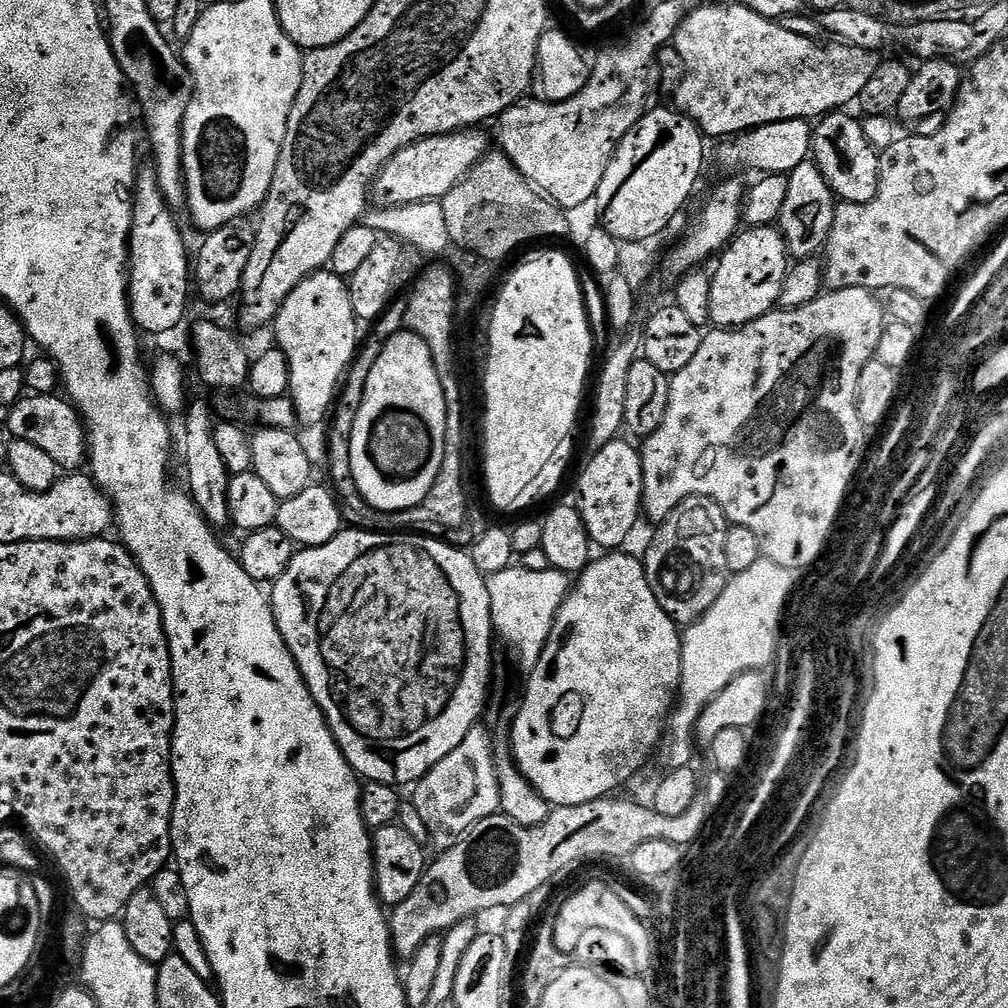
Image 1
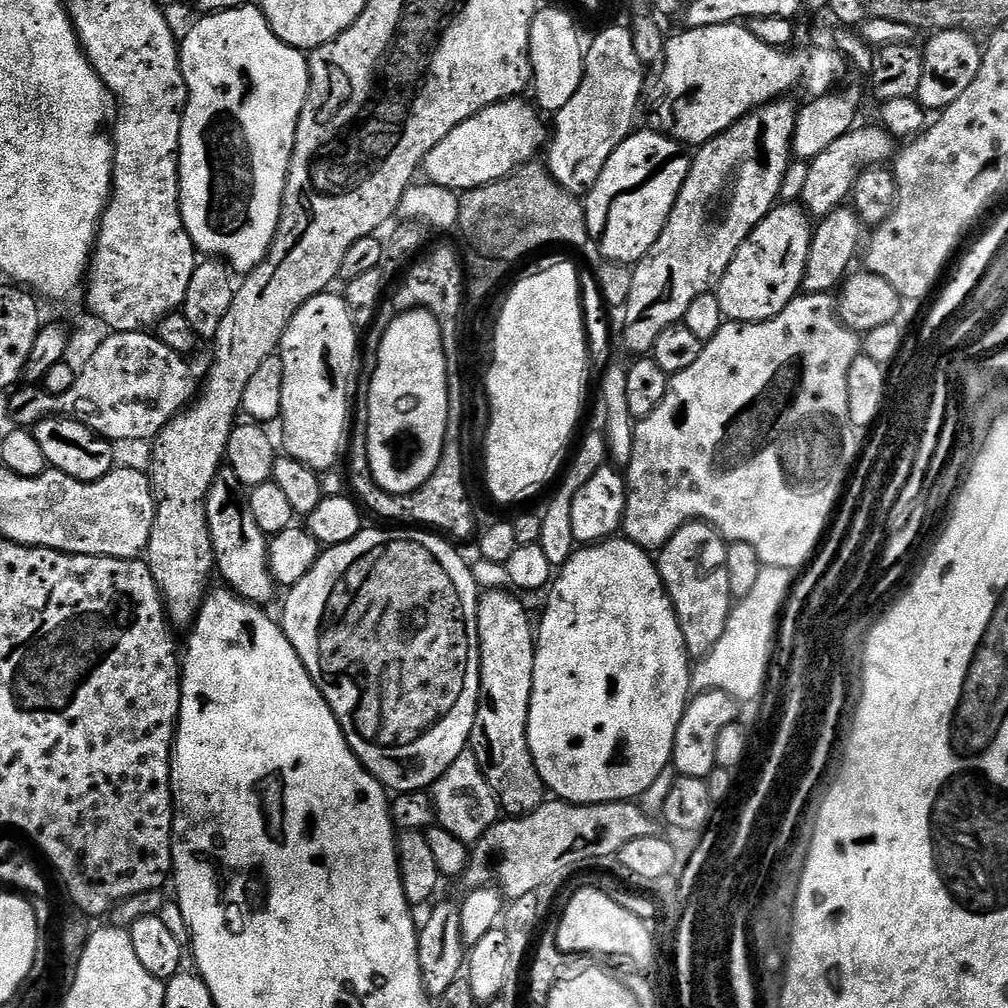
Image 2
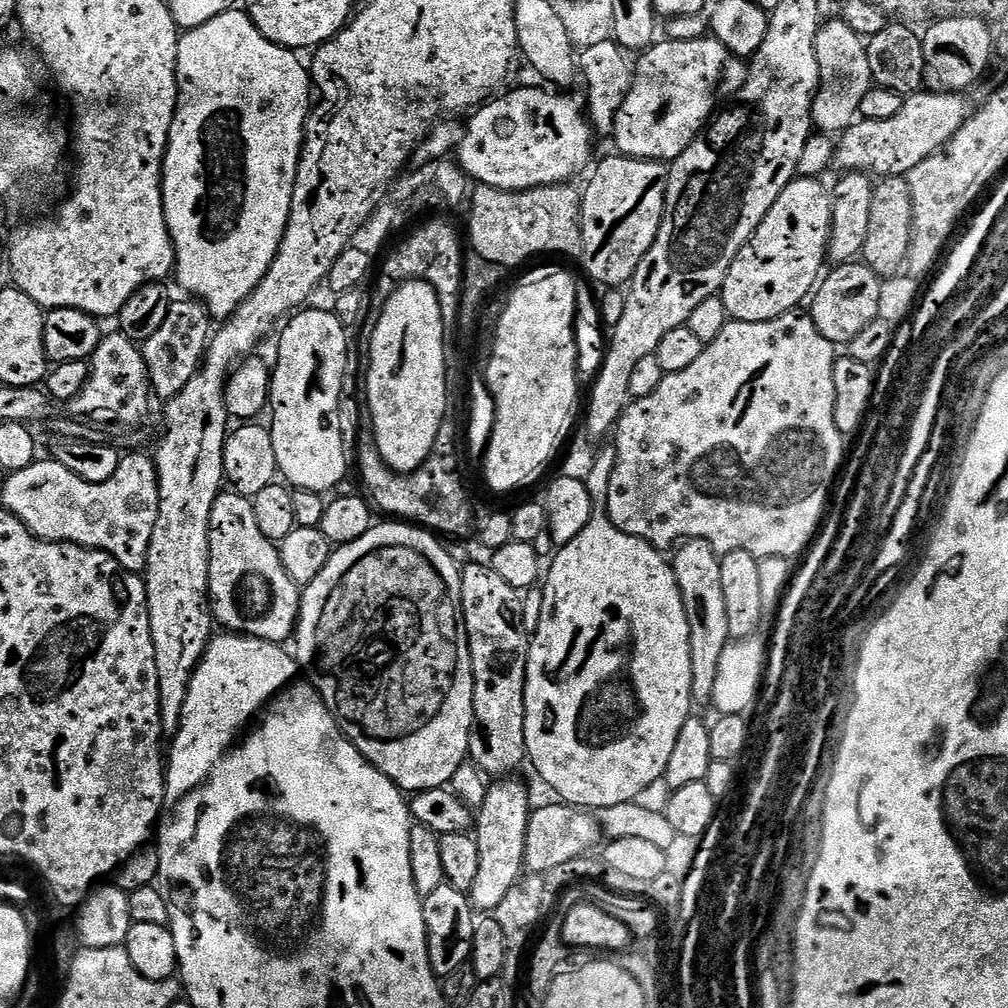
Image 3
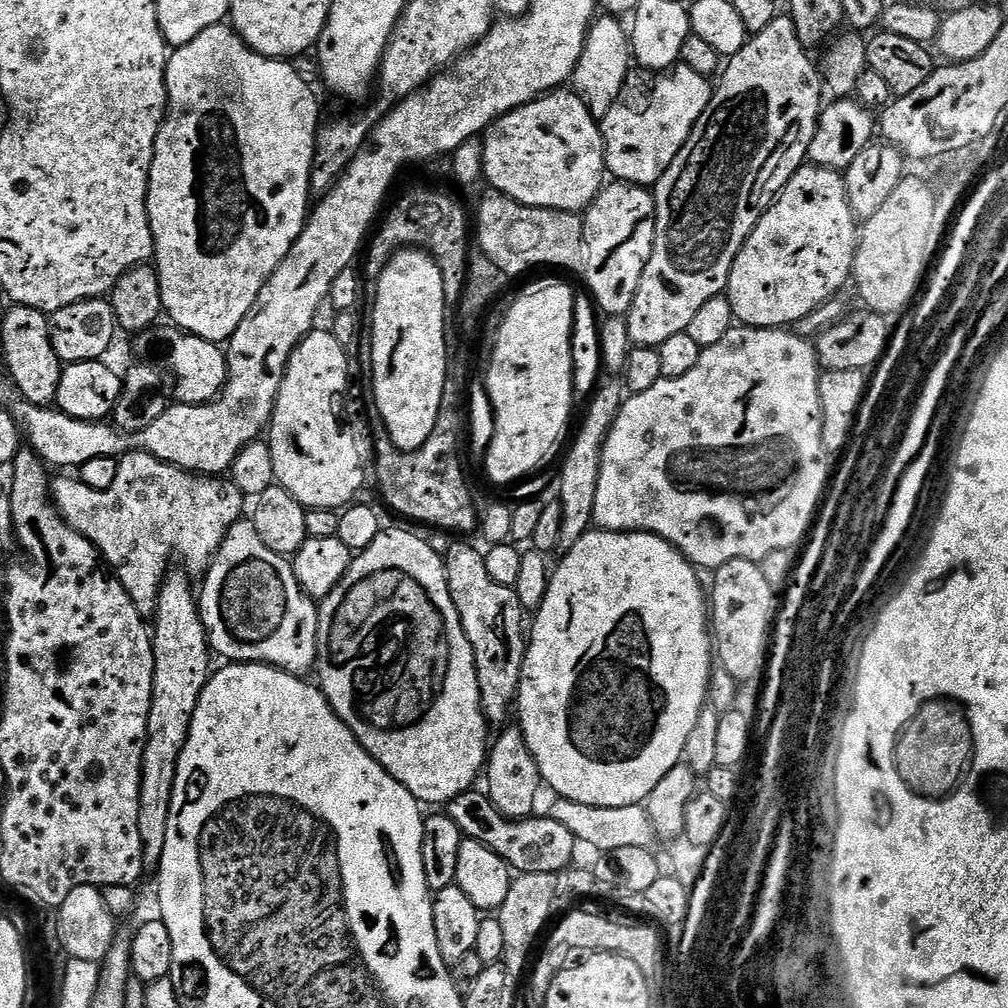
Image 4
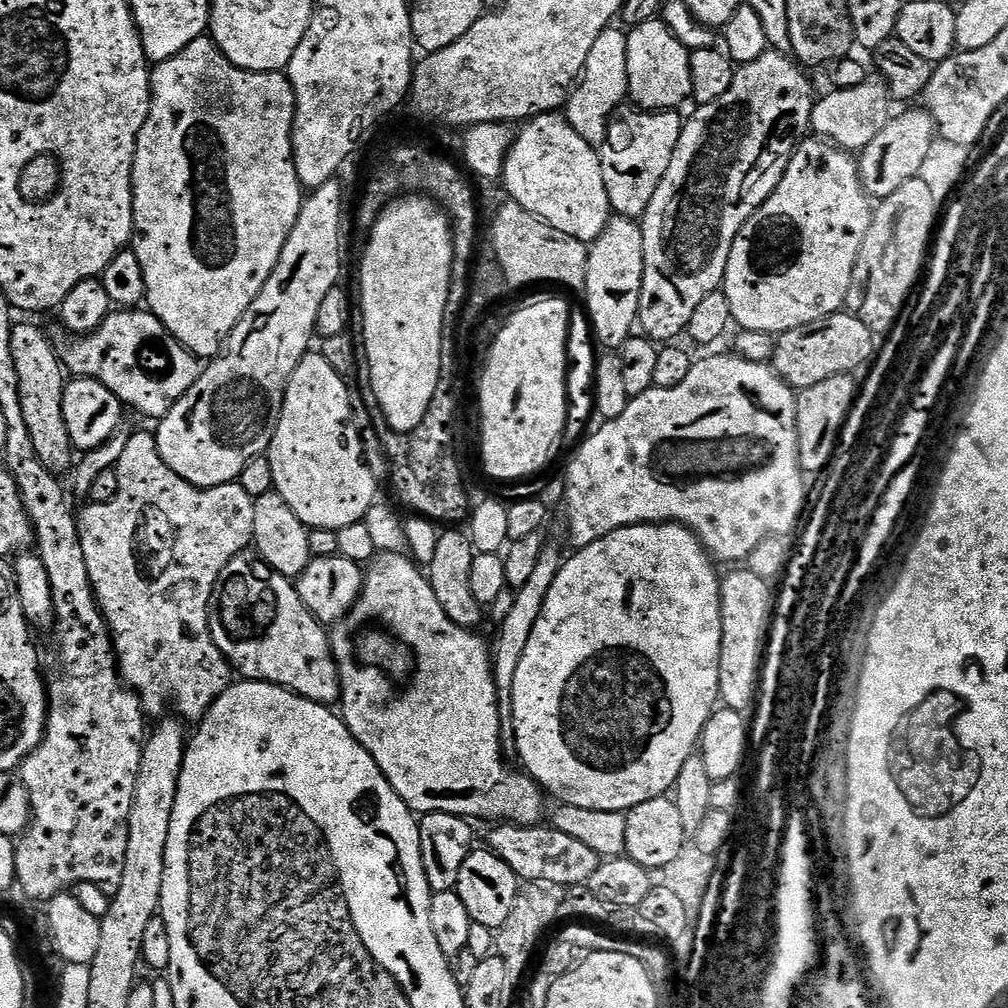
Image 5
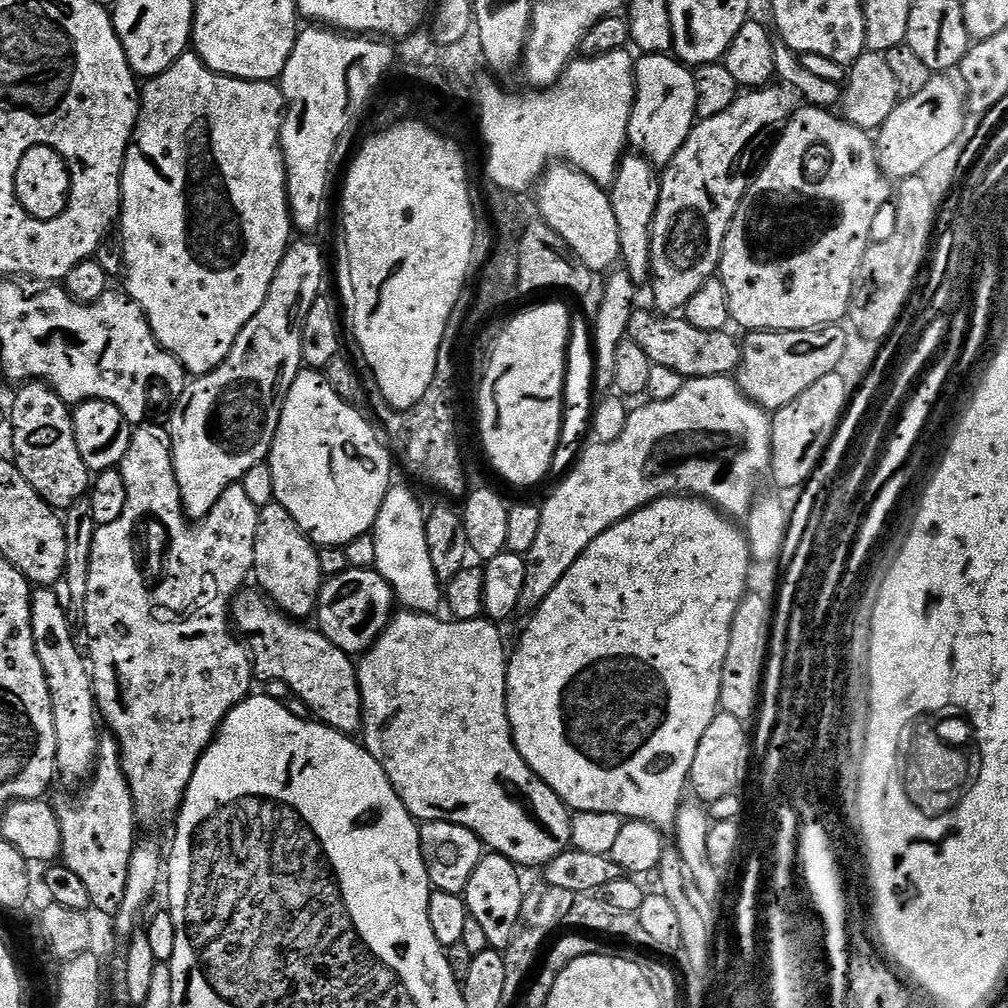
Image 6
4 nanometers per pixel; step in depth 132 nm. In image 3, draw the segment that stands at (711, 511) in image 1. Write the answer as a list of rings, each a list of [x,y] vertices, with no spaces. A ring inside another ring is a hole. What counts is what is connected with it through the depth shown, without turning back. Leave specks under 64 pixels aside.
[[[702,539],[685,541],[675,558],[673,572],[679,583],[686,606],[687,621],[690,622],[690,678],[692,699],[697,705],[711,705],[714,681],[718,678],[718,662],[730,643],[726,600],[722,591],[722,574],[719,555]]]

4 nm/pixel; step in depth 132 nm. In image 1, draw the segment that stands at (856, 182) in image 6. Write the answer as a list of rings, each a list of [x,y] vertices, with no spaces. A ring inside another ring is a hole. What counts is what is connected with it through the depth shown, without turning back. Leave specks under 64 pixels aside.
[[[745,227],[719,253],[716,272],[711,273],[710,318],[717,328],[740,328],[773,311],[780,303],[782,286],[790,267],[788,244],[779,227]]]

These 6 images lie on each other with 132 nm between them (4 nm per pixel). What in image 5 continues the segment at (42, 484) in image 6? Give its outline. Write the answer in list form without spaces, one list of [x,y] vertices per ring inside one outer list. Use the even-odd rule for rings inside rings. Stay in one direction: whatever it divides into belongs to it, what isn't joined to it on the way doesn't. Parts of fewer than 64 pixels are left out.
[[[13,323],[10,334],[10,348],[18,370],[18,394],[22,398],[22,412],[26,417],[26,426],[34,448],[38,450],[40,461],[51,472],[64,474],[74,464],[72,439],[64,417],[64,386],[66,369],[62,363],[61,353],[56,352],[52,340],[36,324]]]

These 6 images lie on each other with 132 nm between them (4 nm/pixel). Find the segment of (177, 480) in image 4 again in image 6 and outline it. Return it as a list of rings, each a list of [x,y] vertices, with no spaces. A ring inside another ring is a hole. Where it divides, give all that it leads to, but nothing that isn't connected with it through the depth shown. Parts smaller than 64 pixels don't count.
[[[145,422],[145,423],[143,423],[143,424],[141,424],[141,425],[139,425],[139,426],[136,426],[136,427],[133,427],[133,429],[132,429],[132,441],[131,441],[131,442],[130,442],[130,450],[126,450],[126,458],[125,458],[125,459],[124,459],[124,461],[123,461],[123,462],[122,462],[122,463],[120,463],[120,467],[119,467],[119,469],[120,469],[120,473],[121,473],[121,474],[122,474],[122,478],[123,478],[123,479],[124,479],[124,481],[125,481],[125,482],[126,482],[126,510],[122,510],[122,515],[121,515],[121,516],[120,516],[120,517],[118,517],[118,519],[117,519],[117,520],[115,520],[115,521],[114,521],[114,522],[110,522],[110,523],[109,523],[109,524],[102,524],[102,525],[99,525],[99,527],[97,527],[97,530],[96,530],[96,532],[95,532],[95,533],[94,533],[94,534],[93,534],[93,546],[92,546],[92,549],[91,549],[91,550],[90,550],[90,562],[89,562],[89,582],[88,582],[88,583],[87,583],[87,593],[86,593],[86,606],[85,606],[85,624],[84,624],[84,626],[83,626],[83,631],[84,631],[84,632],[85,632],[85,633],[87,633],[87,632],[88,632],[88,648],[87,648],[87,644],[86,644],[86,652],[87,652],[87,655],[88,655],[88,656],[89,656],[89,657],[90,657],[90,667],[91,667],[91,670],[92,670],[92,685],[93,685],[93,686],[94,686],[94,694],[95,694],[95,695],[96,695],[96,707],[97,707],[97,709],[98,709],[98,712],[99,712],[99,715],[100,715],[100,716],[101,716],[101,717],[102,717],[102,720],[103,720],[103,723],[104,723],[104,724],[105,724],[105,725],[106,725],[106,728],[107,728],[107,724],[106,724],[106,723],[108,723],[108,728],[109,728],[109,730],[110,730],[110,731],[112,731],[112,732],[113,732],[113,733],[112,733],[112,732],[109,732],[109,733],[111,733],[111,735],[112,735],[112,736],[113,736],[113,737],[114,737],[114,739],[115,739],[115,741],[116,741],[116,743],[117,743],[117,744],[119,744],[119,745],[120,745],[120,761],[121,761],[121,762],[122,762],[122,766],[123,766],[123,767],[124,767],[124,773],[125,773],[125,774],[126,774],[126,778],[127,778],[127,779],[128,779],[128,785],[129,785],[129,786],[130,786],[130,794],[131,794],[131,795],[132,795],[132,797],[133,797],[133,798],[134,798],[134,806],[135,806],[135,807],[136,807],[136,819],[137,819],[137,821],[139,821],[139,823],[140,823],[140,824],[141,824],[141,825],[143,825],[143,827],[144,827],[144,824],[145,824],[145,826],[146,826],[146,827],[148,827],[148,828],[160,828],[160,827],[162,827],[162,826],[163,826],[163,824],[164,824],[164,823],[166,823],[166,822],[167,822],[167,820],[168,820],[168,823],[169,823],[169,822],[172,822],[172,821],[175,821],[175,819],[176,819],[176,817],[177,817],[177,815],[178,815],[178,813],[179,813],[179,810],[180,810],[180,808],[181,808],[181,806],[183,806],[183,805],[184,805],[184,795],[185,795],[185,794],[186,794],[186,790],[187,790],[187,789],[188,789],[188,787],[189,787],[189,786],[190,786],[190,778],[194,778],[194,770],[195,770],[195,769],[196,769],[196,767],[197,767],[197,766],[198,766],[198,762],[199,762],[199,761],[200,761],[200,759],[201,759],[201,758],[202,758],[202,754],[203,754],[203,753],[204,753],[204,751],[206,751],[206,750],[207,750],[207,749],[208,749],[208,748],[209,748],[209,746],[210,746],[210,745],[211,745],[211,744],[212,744],[212,739],[213,739],[213,738],[215,738],[215,737],[216,737],[216,733],[217,733],[217,732],[219,732],[219,731],[220,731],[220,728],[221,728],[221,726],[223,726],[223,725],[224,725],[224,719],[225,719],[225,718],[226,718],[226,717],[228,717],[228,715],[229,715],[229,714],[230,714],[230,710],[234,710],[234,709],[235,709],[235,708],[237,708],[237,707],[238,707],[238,706],[239,706],[239,704],[241,704],[241,702],[242,702],[242,701],[244,701],[244,700],[247,700],[247,699],[248,699],[248,697],[249,697],[249,695],[250,695],[250,693],[251,693],[251,692],[252,692],[252,691],[253,691],[253,688],[252,688],[252,680],[253,680],[253,681],[254,681],[254,669],[253,669],[253,667],[252,667],[252,657],[251,657],[251,655],[250,655],[250,652],[249,652],[249,649],[248,649],[248,648],[247,648],[247,647],[246,647],[246,644],[245,644],[245,641],[244,641],[244,640],[243,640],[243,639],[241,639],[241,637],[240,637],[240,636],[239,636],[239,635],[237,635],[237,633],[236,633],[236,632],[235,632],[235,631],[234,631],[234,628],[233,628],[233,625],[232,625],[232,624],[231,624],[231,623],[230,623],[230,609],[231,609],[231,607],[232,607],[232,600],[233,600],[233,598],[234,598],[234,597],[235,597],[235,596],[236,596],[236,594],[237,594],[237,592],[239,592],[239,591],[240,591],[240,589],[241,589],[241,588],[243,588],[243,587],[245,587],[245,584],[246,584],[246,581],[247,581],[247,580],[244,580],[244,579],[246,579],[246,578],[247,578],[247,576],[249,576],[249,577],[251,577],[251,576],[252,576],[252,575],[253,575],[253,572],[254,572],[254,569],[255,569],[255,567],[256,567],[256,559],[255,559],[255,558],[254,558],[254,542],[255,542],[255,541],[256,541],[256,535],[257,535],[257,534],[258,534],[258,518],[259,518],[259,517],[260,517],[260,509],[259,509],[259,508],[256,508],[256,507],[255,507],[255,506],[254,506],[254,502],[250,502],[250,497],[248,497],[248,496],[247,496],[247,495],[246,495],[246,490],[245,490],[245,489],[244,489],[244,486],[243,486],[243,483],[238,483],[238,484],[231,484],[231,486],[230,486],[230,487],[228,487],[228,489],[226,489],[226,491],[225,491],[225,492],[224,492],[224,493],[223,493],[223,494],[222,494],[222,498],[218,498],[218,502],[217,502],[217,503],[216,503],[216,505],[215,505],[215,506],[214,506],[214,510],[210,510],[210,514],[209,514],[209,515],[208,515],[208,516],[206,516],[206,517],[204,517],[204,519],[202,519],[202,520],[197,520],[197,521],[195,521],[195,522],[190,522],[190,521],[189,521],[189,519],[188,519],[188,517],[187,517],[187,516],[186,516],[186,515],[185,515],[185,513],[184,513],[184,504],[183,504],[183,502],[182,502],[182,501],[181,501],[181,500],[180,500],[180,487],[179,487],[179,486],[178,486],[178,482],[177,482],[177,481],[176,481],[176,471],[175,471],[175,470],[174,470],[174,466],[173,466],[173,465],[172,465],[172,442],[171,442],[171,439],[170,439],[170,436],[169,436],[169,433],[168,433],[168,432],[167,432],[167,431],[165,431],[165,429],[164,429],[164,432],[163,432],[163,430],[162,430],[162,429],[160,429],[160,426],[157,426],[157,425],[156,425],[156,424],[155,424],[155,423],[152,423],[152,422]]]

